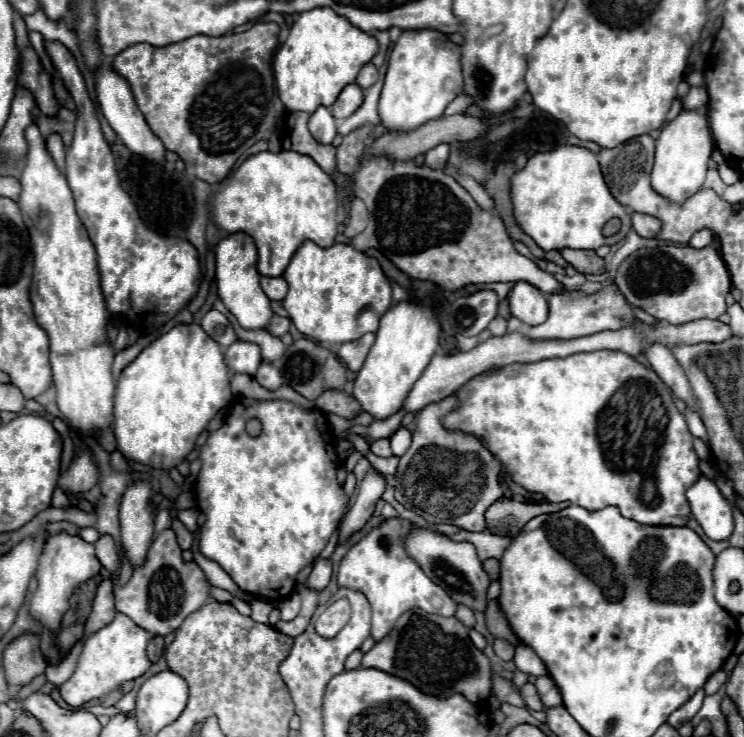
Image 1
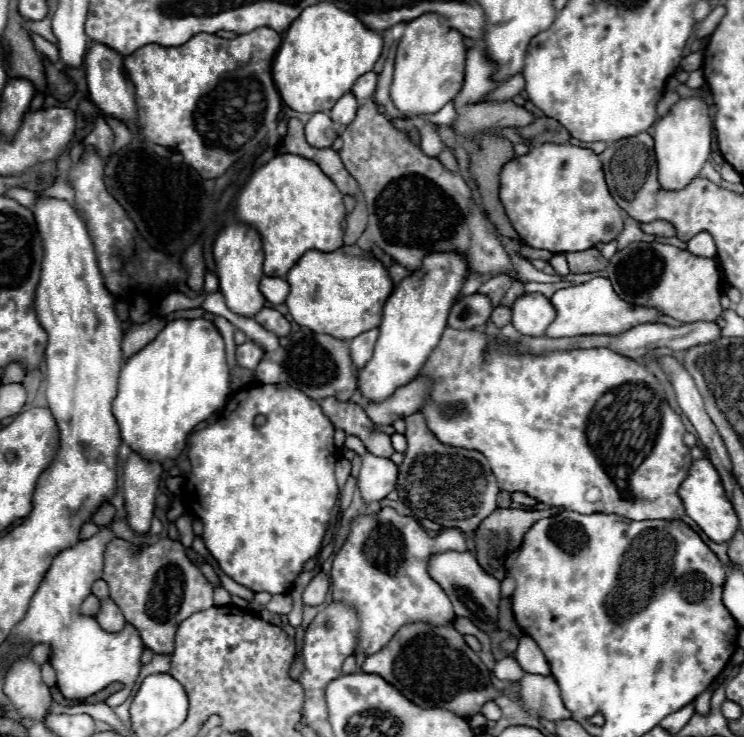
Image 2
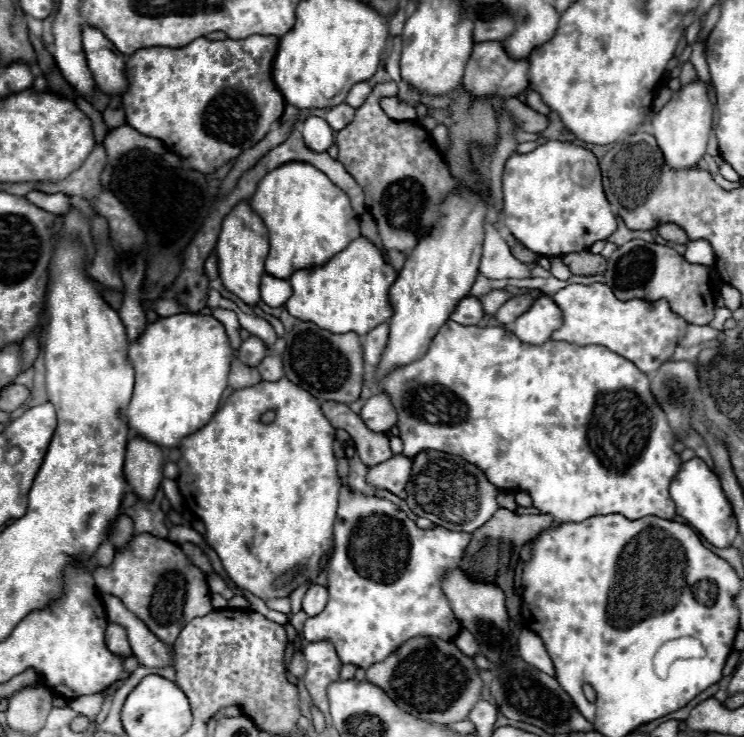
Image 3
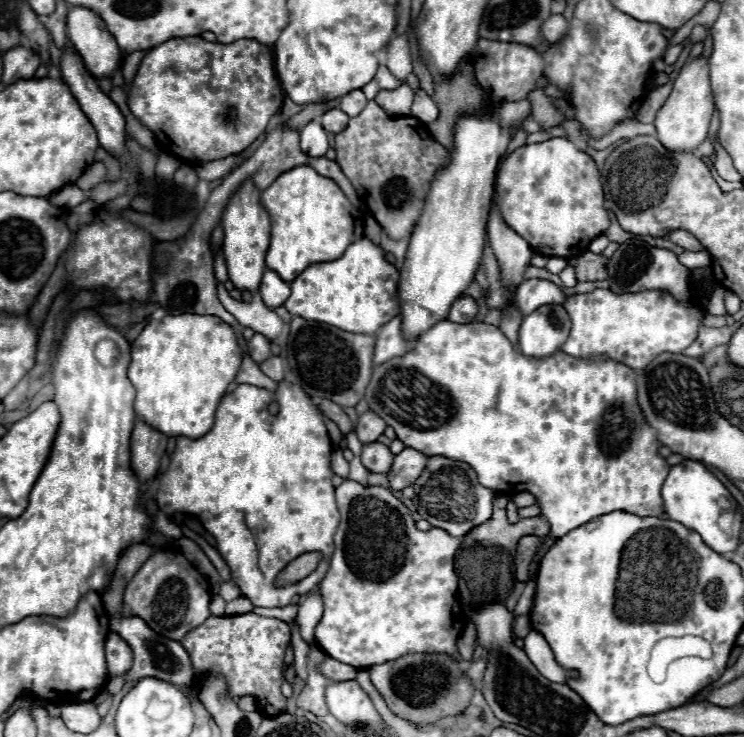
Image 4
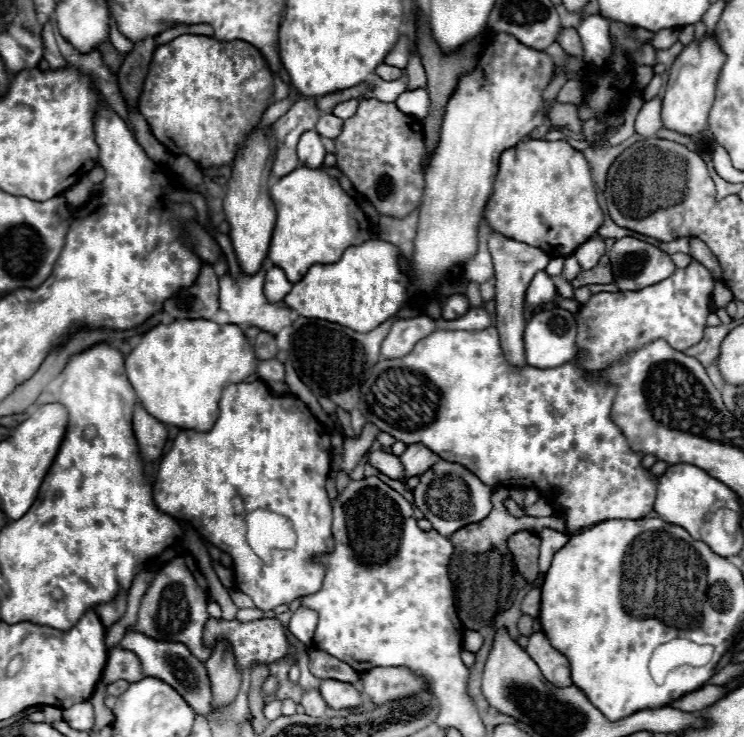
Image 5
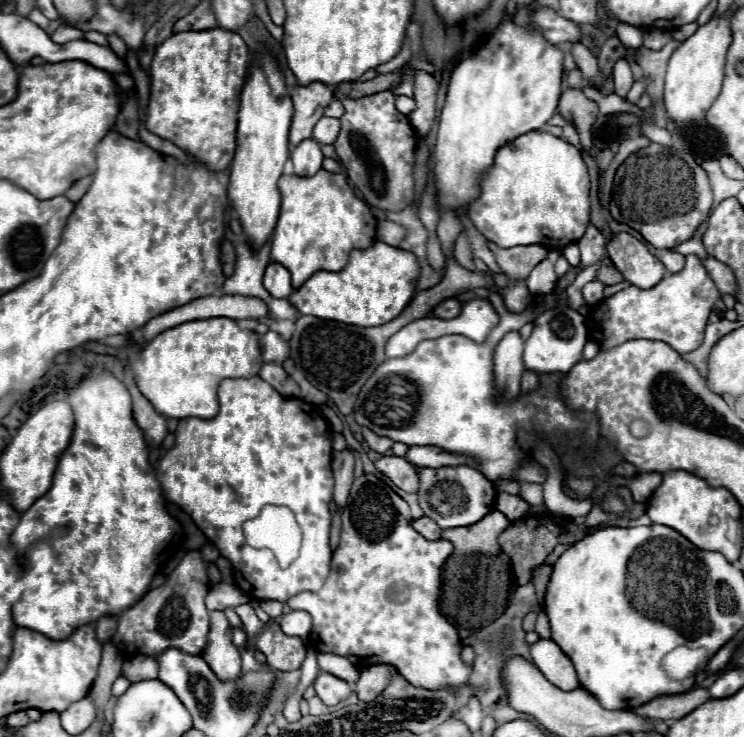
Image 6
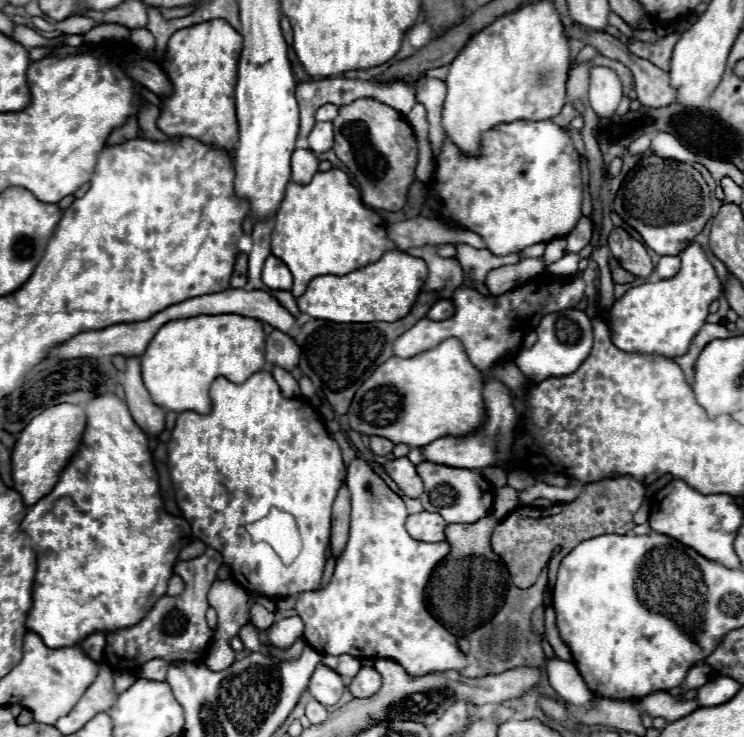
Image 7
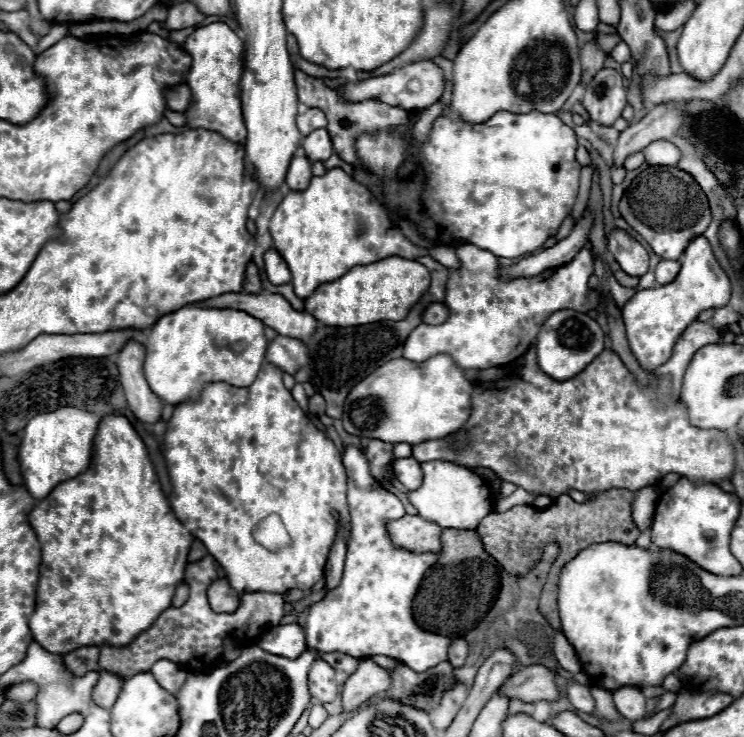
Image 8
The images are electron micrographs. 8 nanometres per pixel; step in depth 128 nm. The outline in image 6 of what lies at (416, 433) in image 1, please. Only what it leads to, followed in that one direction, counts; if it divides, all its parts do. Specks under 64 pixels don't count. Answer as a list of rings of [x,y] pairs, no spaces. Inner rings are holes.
[[[444,466],[444,468],[420,468],[420,492],[418,502],[426,516],[434,518],[434,522],[446,528],[460,528],[480,522],[494,508],[496,488],[490,480],[486,480],[478,470],[470,466]]]

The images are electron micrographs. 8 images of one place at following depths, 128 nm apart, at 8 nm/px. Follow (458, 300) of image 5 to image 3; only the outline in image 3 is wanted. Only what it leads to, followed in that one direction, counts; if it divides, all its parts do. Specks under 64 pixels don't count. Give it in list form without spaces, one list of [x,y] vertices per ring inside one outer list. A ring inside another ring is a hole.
[[[466,296],[466,298],[462,298],[462,302],[458,302],[450,320],[458,322],[462,326],[474,326],[482,320],[482,316],[484,316],[484,310],[482,310],[480,300],[474,296]]]

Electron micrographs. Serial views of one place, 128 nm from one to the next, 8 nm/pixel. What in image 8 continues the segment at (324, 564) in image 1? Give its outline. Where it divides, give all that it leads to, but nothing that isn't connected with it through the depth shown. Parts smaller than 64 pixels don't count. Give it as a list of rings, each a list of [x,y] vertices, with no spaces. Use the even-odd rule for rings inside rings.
[[[284,624],[266,634],[262,634],[258,646],[270,654],[284,656],[284,658],[298,658],[306,652],[306,638],[304,630],[298,624]]]

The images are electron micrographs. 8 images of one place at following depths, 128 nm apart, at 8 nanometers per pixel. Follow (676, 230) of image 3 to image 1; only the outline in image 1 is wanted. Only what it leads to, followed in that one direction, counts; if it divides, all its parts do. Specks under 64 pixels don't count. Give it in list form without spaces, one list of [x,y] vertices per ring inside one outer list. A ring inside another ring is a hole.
[[[632,214],[632,228],[644,236],[644,238],[654,238],[658,234],[658,230],[662,228],[662,222],[654,216],[646,216],[646,214]]]

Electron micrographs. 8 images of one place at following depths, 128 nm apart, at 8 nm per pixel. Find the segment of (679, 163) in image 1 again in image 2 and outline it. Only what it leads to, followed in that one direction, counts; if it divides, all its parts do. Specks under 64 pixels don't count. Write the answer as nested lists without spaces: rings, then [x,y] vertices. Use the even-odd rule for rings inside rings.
[[[686,96],[680,98],[670,112],[660,118],[654,126],[654,150],[658,160],[658,180],[666,190],[680,190],[690,180],[698,178],[704,162],[710,156],[710,140],[712,140],[712,120],[710,108],[702,98]]]

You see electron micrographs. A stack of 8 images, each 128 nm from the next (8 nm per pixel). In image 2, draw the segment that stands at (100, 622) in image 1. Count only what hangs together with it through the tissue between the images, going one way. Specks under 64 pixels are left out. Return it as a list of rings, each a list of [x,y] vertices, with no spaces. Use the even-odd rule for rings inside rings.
[[[104,600],[102,610],[94,618],[108,632],[120,632],[124,628],[124,624],[126,624],[126,618],[122,616],[122,612],[118,610],[118,606],[112,600]]]

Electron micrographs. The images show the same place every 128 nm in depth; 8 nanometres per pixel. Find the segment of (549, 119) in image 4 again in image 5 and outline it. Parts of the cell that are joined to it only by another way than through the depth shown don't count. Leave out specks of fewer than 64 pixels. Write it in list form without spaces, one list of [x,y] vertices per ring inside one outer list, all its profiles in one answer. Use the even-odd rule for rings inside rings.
[[[576,104],[552,106],[548,110],[548,118],[558,128],[566,128],[566,130],[572,130],[572,132],[582,132],[582,120],[578,118],[578,106]]]

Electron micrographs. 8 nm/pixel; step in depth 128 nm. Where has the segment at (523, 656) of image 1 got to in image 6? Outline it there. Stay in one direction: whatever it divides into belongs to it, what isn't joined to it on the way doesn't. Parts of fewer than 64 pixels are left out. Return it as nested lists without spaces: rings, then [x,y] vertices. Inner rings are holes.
[[[538,640],[536,644],[532,644],[530,654],[532,654],[532,660],[538,666],[538,670],[554,686],[558,686],[564,692],[580,688],[578,676],[576,676],[576,670],[572,666],[570,658],[566,658],[566,654],[552,640]]]

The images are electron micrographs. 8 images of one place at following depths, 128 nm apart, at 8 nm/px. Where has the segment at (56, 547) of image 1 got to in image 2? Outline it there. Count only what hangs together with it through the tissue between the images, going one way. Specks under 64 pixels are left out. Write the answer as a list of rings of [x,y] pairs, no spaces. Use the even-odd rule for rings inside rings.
[[[102,528],[90,540],[78,542],[76,546],[60,552],[46,572],[40,588],[36,590],[26,618],[12,632],[14,646],[46,644],[50,648],[48,656],[56,670],[58,688],[68,700],[88,698],[112,682],[122,682],[123,689],[105,701],[113,708],[122,704],[131,694],[140,672],[140,654],[144,650],[144,642],[132,624],[126,624],[120,634],[108,634],[98,626],[98,622],[94,622],[92,616],[80,614],[80,604],[88,596],[94,580],[102,576],[104,552],[114,538],[116,536],[108,528]]]

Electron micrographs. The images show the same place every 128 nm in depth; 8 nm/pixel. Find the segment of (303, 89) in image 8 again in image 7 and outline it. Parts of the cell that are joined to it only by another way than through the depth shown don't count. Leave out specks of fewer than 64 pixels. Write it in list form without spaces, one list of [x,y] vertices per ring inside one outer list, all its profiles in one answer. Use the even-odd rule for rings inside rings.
[[[360,98],[340,108],[334,124],[334,152],[354,174],[362,190],[362,200],[372,208],[396,212],[404,206],[408,186],[414,180],[418,160],[418,144],[406,116],[394,108],[372,100]]]

